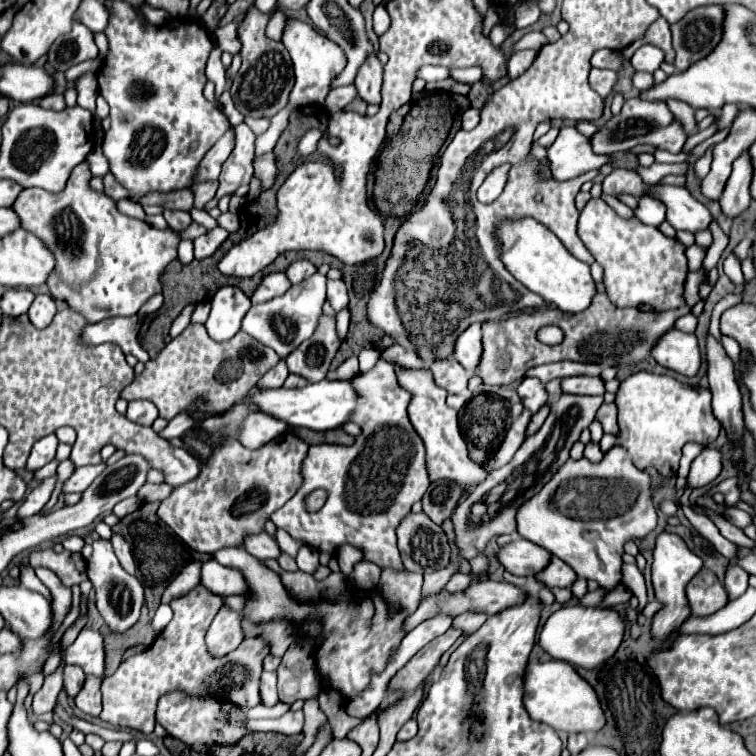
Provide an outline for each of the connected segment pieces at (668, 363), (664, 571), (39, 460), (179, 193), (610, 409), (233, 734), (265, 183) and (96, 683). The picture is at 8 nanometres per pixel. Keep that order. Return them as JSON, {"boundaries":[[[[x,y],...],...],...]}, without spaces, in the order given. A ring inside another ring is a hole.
{"boundaries":[[[[677,328],[667,330],[667,334],[659,338],[659,342],[651,350],[651,356],[657,360],[657,364],[675,370],[677,374],[683,376],[695,376],[701,364],[697,338]]],[[[661,532],[657,536],[657,544],[653,550],[653,588],[655,588],[657,600],[663,602],[663,608],[655,614],[653,624],[651,624],[651,632],[657,640],[669,638],[679,628],[679,624],[683,624],[685,618],[691,614],[691,608],[685,596],[685,586],[697,574],[701,566],[703,566],[701,558],[687,548],[681,536],[673,532]]],[[[49,434],[49,436],[41,438],[41,440],[33,446],[33,450],[31,450],[31,454],[29,454],[27,470],[35,472],[35,470],[43,468],[45,464],[49,464],[49,462],[55,458],[57,446],[59,446],[59,440],[57,440],[55,434]]],[[[183,188],[183,190],[173,190],[169,194],[151,194],[151,196],[143,198],[141,202],[143,202],[143,206],[145,204],[159,204],[163,208],[189,212],[193,208],[193,190],[191,188]]],[[[615,402],[613,404],[603,404],[597,412],[597,418],[603,426],[603,432],[609,432],[609,434],[619,434],[619,426],[617,426],[617,406]]],[[[181,690],[167,692],[163,694],[163,698],[159,698],[157,722],[167,730],[169,736],[189,746],[231,746],[251,734],[251,730],[245,728],[245,714],[239,706],[231,706],[231,702],[215,702],[207,696],[187,696]]],[[[263,154],[257,158],[255,162],[255,174],[259,178],[261,184],[261,192],[269,190],[275,184],[275,176],[277,176],[277,162],[275,162],[275,154]]],[[[87,676],[83,682],[83,688],[73,698],[75,706],[89,716],[99,716],[101,712],[101,690],[99,688],[101,688],[101,678]]]]}

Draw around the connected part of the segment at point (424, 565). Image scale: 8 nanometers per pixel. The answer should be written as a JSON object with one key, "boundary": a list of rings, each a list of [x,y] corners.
{"boundary":[[[409,512],[397,528],[397,546],[403,566],[411,572],[427,574],[449,564],[451,546],[443,528],[427,514]]]}

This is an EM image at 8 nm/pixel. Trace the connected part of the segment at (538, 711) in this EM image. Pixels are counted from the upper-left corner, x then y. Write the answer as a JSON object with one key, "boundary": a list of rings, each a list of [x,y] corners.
{"boundary":[[[561,660],[535,664],[529,662],[523,686],[525,686],[525,710],[535,722],[545,722],[553,730],[565,732],[599,732],[605,726],[605,716],[599,706],[595,690],[567,662]]]}

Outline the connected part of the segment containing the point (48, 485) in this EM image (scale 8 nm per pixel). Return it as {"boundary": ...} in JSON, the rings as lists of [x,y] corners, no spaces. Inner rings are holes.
{"boundary":[[[57,475],[43,480],[39,484],[39,488],[33,488],[31,494],[23,500],[23,504],[17,510],[17,516],[33,516],[37,514],[51,498],[52,492],[55,488]]]}

